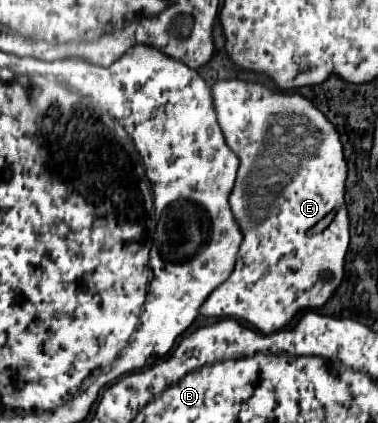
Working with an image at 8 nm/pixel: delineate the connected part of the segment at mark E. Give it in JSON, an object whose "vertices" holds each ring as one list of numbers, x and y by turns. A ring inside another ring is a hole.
{"vertices":[[220,79,212,85,212,101,214,101,214,109,216,109,222,133,226,137,226,145,240,159,238,179,236,179,234,191,230,195,230,207,232,207,234,219,236,219,244,239,242,239,242,245,238,251,238,261,236,261,232,275,220,287,216,287,216,291,212,291,212,295,208,295,208,299,200,307,200,315,204,315,204,317,232,317,238,321,246,321,246,323,254,325,258,331,262,331,264,335,268,335,268,333,280,331,282,327,288,327,298,313,324,307,334,297,336,289,344,281,344,263,346,263,346,253,348,253,348,245,350,245,350,217,348,217,346,203,344,203,348,165,346,165,340,133,328,121,328,117,322,111,318,111,318,107,310,99,306,99,306,95,302,95,300,91,278,91,276,87,270,87,260,81,248,81,248,79]]}

